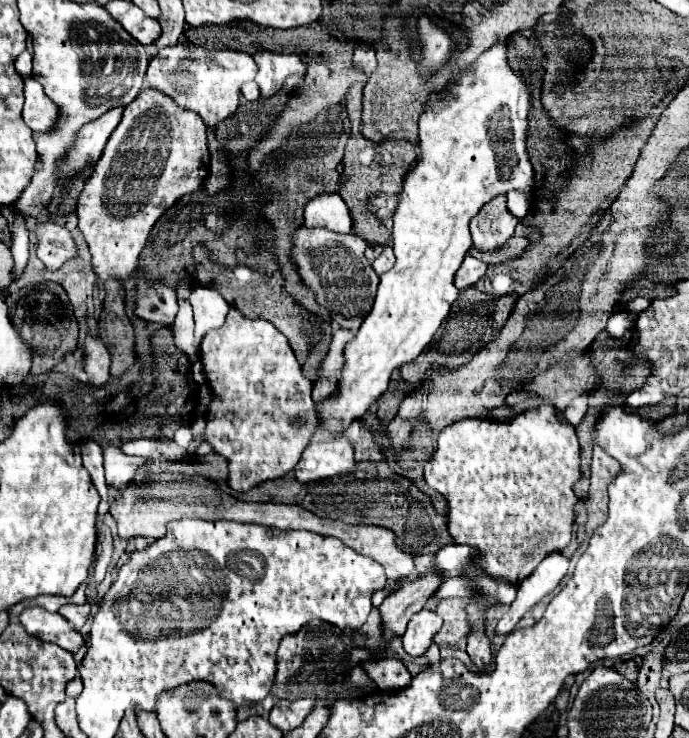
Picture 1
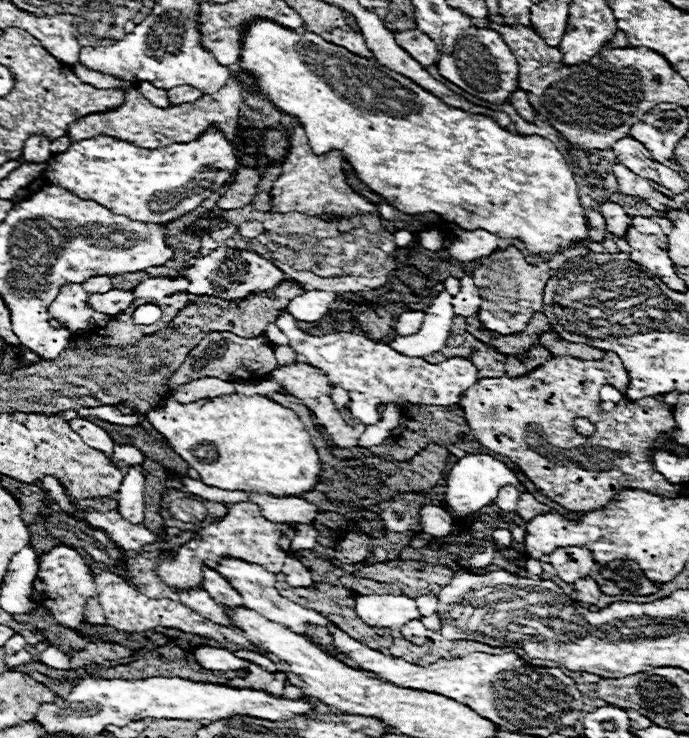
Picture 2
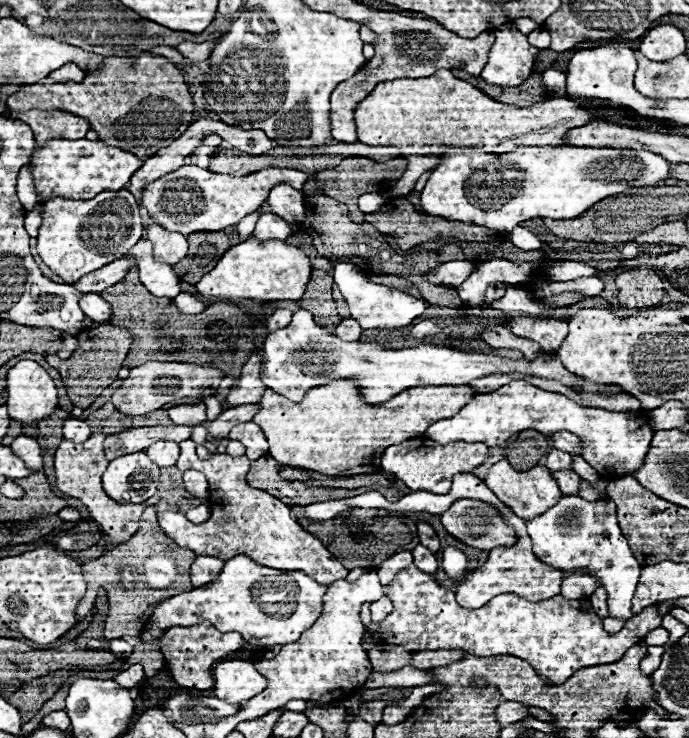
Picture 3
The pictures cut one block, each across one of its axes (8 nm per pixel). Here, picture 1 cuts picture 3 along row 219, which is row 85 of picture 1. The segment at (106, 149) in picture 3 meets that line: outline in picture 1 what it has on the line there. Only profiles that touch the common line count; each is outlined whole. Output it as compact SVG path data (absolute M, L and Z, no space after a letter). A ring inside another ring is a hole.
M28 78L24 82L24 98L26 102L22 118L26 126L34 132L50 134L56 128L56 122L60 120L56 104L42 92L42 86L34 78Z

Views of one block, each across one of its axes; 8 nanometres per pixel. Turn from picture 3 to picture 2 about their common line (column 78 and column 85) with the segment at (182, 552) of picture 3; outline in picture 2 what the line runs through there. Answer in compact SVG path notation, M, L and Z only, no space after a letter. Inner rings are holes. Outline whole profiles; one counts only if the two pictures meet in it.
M96 596L86 602L86 606L84 606L84 616L86 616L86 620L88 620L90 624L104 624L104 612L102 612Z

